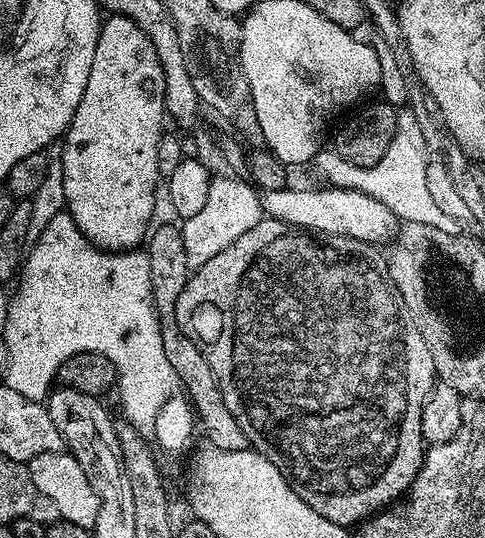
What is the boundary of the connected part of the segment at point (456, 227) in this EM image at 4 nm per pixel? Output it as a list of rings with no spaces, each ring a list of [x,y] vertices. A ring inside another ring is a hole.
[[[408,106],[401,107],[397,114],[396,134],[385,150],[380,162],[372,167],[352,166],[330,148],[322,148],[316,153],[313,161],[317,172],[325,179],[325,183],[338,188],[356,189],[388,206],[397,219],[410,223],[420,222],[422,225],[435,226],[446,234],[461,235],[464,230],[463,221],[450,218],[440,206],[433,201],[428,189],[428,152],[421,133],[416,114]]]

